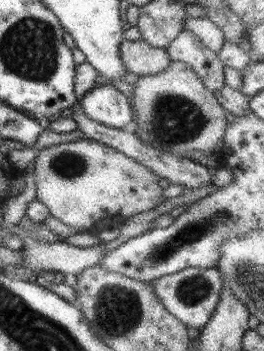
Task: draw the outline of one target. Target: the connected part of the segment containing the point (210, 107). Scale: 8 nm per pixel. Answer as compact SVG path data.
M171 61L161 73L138 76L134 82L131 106L135 122L133 133L145 146L182 158L188 157L187 151L201 151L205 154L215 151L215 146L221 141L227 127L226 112L218 105L214 95L205 90L201 77L197 77L189 65L182 64L181 61Z

